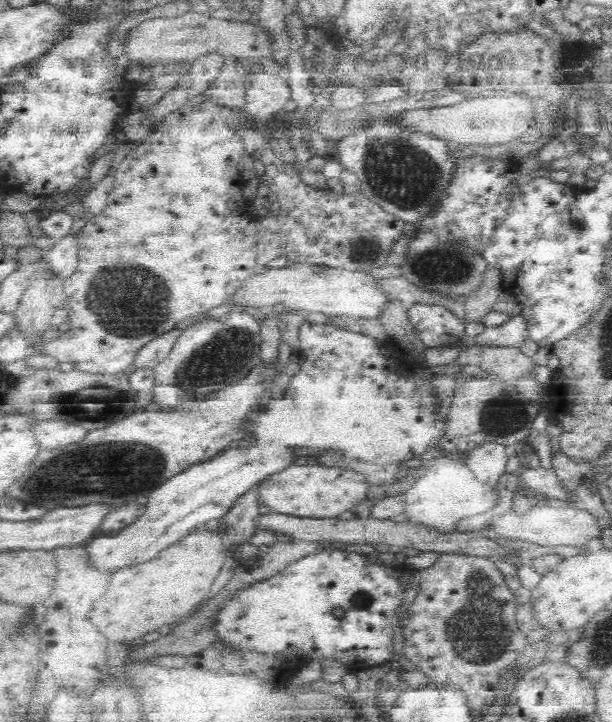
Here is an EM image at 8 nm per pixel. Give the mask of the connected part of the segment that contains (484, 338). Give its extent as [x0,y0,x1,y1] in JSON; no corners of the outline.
[458,315,539,359]

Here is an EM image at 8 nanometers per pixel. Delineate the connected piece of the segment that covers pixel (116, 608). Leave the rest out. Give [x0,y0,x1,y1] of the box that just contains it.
[94,524,230,640]

